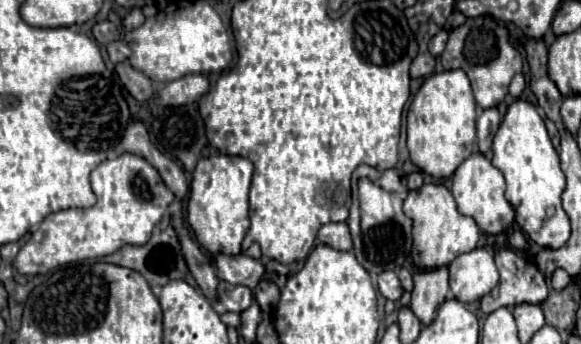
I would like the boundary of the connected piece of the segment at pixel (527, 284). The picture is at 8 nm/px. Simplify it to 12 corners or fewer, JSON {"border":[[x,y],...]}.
{"border":[[500,249],[498,285],[480,299],[488,315],[542,303],[544,273],[520,251]]}

